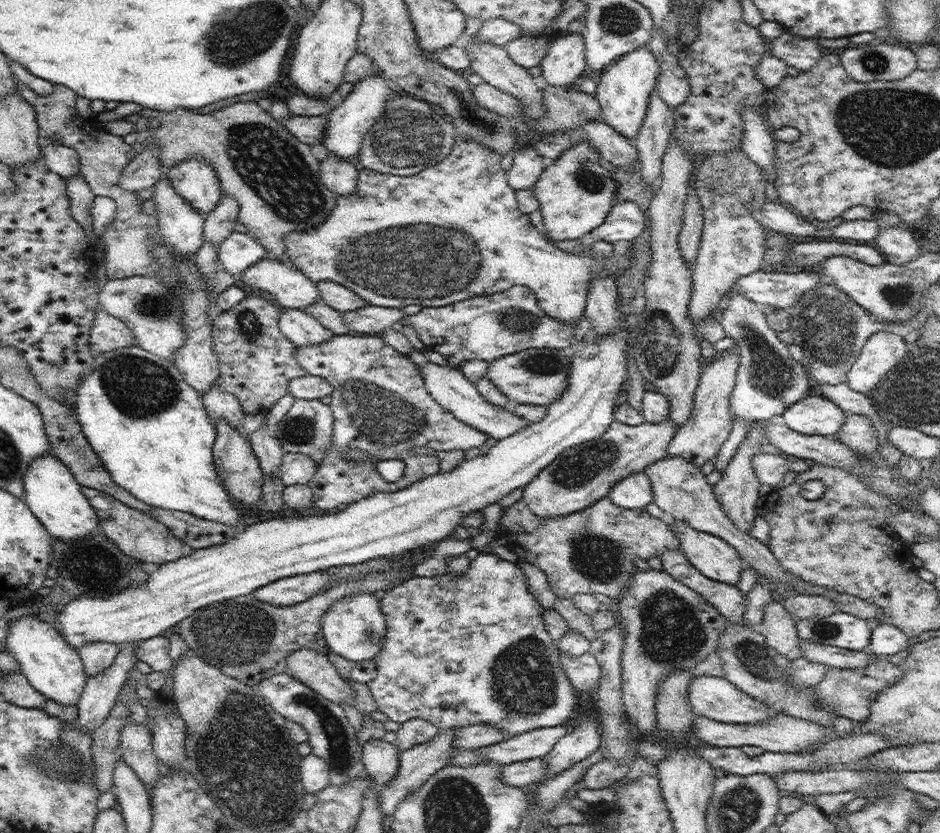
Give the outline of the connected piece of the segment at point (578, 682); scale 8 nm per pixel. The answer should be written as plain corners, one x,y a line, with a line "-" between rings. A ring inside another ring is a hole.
559,650
560,667
564,669
566,677
570,679
572,687
577,692
598,690
602,680
602,668
598,660
589,652
580,656
568,656

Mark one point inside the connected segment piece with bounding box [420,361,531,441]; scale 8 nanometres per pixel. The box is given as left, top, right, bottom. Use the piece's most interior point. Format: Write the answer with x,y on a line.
448,386

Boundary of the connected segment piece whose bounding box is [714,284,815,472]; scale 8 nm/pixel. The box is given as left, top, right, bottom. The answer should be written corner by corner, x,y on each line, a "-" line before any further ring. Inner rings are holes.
735,284
728,294
730,303
722,314
721,326
726,335
734,338
735,344
739,346
741,359
737,381
729,400
730,408
735,414
733,427
730,436
723,442
714,465
714,468
721,472
732,461
753,422
780,419
787,408
800,402
811,391
815,391
806,366
795,361
788,351
787,344
778,339
776,331
768,325
762,306
741,294

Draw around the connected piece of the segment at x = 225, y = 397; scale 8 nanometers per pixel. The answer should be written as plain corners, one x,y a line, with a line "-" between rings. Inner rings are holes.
217,384
212,385
203,397
203,405
210,420
226,419
234,428
238,426
245,412
235,394
222,390

